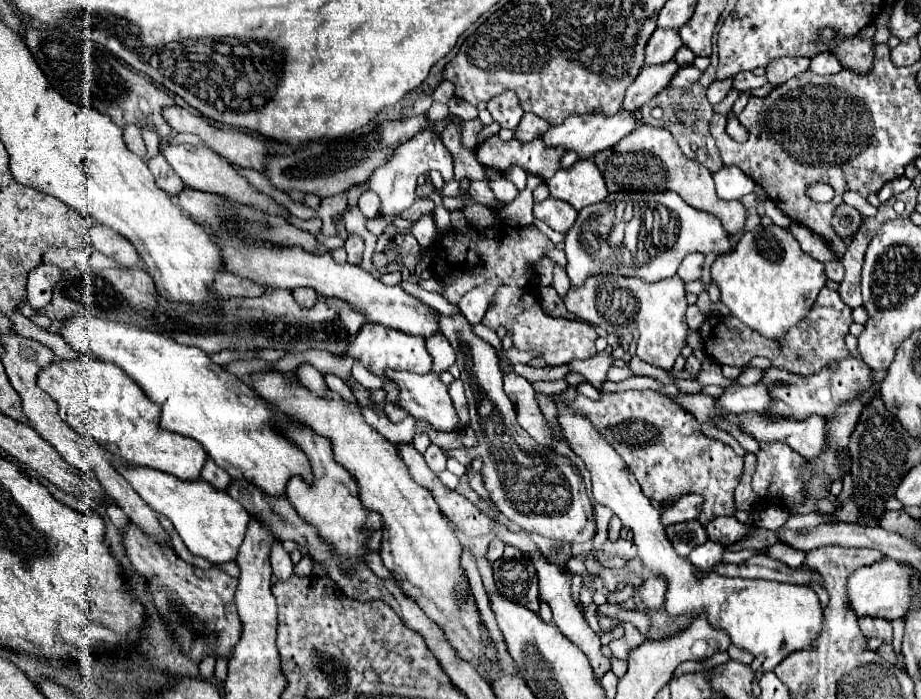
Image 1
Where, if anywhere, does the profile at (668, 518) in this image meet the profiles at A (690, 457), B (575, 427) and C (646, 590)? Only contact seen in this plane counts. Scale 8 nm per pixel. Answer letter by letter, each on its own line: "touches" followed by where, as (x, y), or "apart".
A: touches (699, 495)
B: touches (661, 520)
C: apart

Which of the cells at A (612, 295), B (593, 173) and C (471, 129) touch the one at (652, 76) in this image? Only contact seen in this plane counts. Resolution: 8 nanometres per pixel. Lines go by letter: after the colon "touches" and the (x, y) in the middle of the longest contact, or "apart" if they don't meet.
A: apart
B: apart
C: apart

